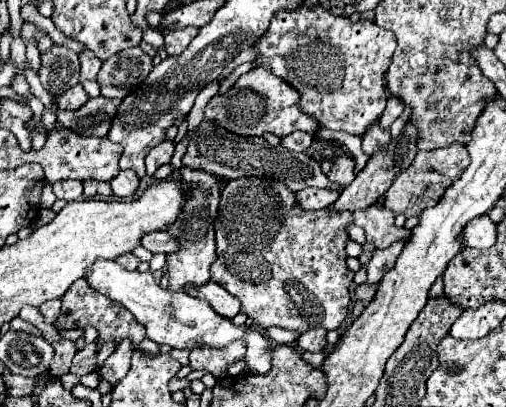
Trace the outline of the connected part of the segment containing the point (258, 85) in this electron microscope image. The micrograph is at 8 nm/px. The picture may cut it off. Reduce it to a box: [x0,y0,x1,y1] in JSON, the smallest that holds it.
[205,69,319,137]

